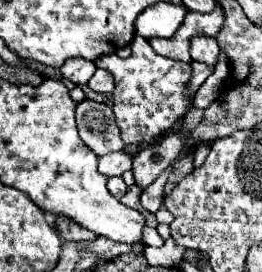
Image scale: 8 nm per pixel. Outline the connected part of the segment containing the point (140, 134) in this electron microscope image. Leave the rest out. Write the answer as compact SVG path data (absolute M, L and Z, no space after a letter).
M141 36L133 38L129 58L107 54L95 60L95 66L113 74L113 114L121 128L121 138L127 144L143 146L161 140L161 136L169 134L181 120L181 116L185 116L193 108L193 100L189 94L191 65L157 56L151 44Z

